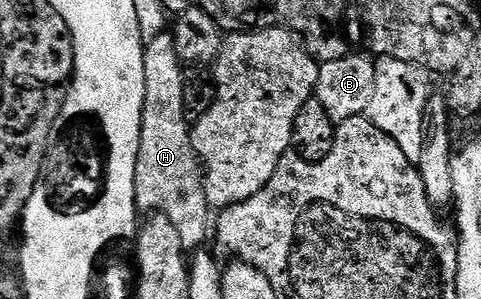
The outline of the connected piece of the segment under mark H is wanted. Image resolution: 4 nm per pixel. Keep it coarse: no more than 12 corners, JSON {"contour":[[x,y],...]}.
{"contour":[[174,34],[143,48],[135,205],[185,249],[213,211],[185,117]]}

